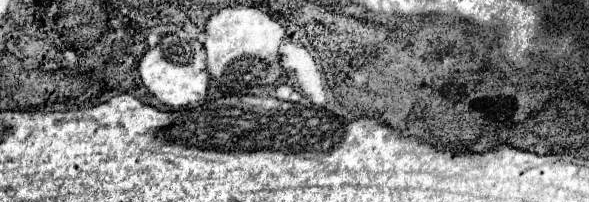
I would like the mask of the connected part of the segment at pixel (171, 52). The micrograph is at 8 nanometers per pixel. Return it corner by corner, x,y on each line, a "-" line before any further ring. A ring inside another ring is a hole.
174,34
164,38
142,56
138,64
138,74
150,94
156,96
164,106
170,106
174,110
198,106
198,102
206,98
210,82
210,76
206,72
204,46
198,40
180,40

